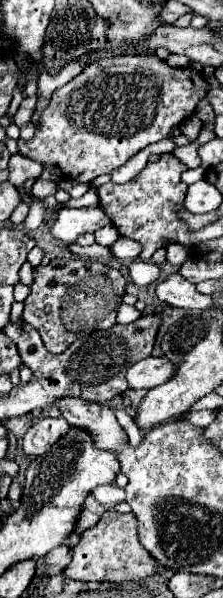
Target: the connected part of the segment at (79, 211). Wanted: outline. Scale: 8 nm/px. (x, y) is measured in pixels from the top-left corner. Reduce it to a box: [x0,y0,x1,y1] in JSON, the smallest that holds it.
[50,204,110,242]

